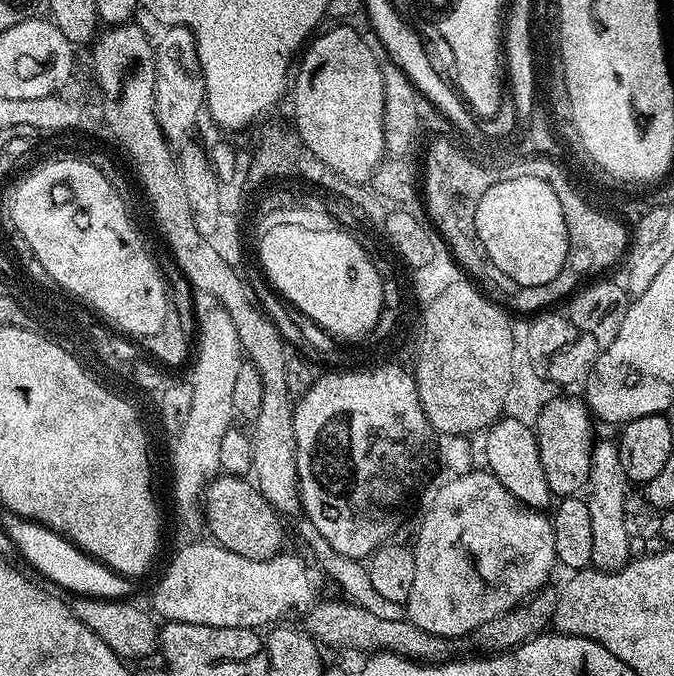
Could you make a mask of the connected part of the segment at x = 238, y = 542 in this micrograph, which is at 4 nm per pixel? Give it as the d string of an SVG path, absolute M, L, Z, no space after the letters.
M217 475L206 489L206 503L202 513L208 519L211 539L234 554L251 560L269 560L277 555L284 544L282 517L257 490L251 479L243 476Z

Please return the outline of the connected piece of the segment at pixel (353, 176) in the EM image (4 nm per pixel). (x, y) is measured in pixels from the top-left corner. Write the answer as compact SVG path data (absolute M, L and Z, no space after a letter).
M332 28L329 32L323 32L303 49L299 57L294 83L290 88L290 112L294 117L294 127L302 136L302 142L315 156L322 158L322 162L326 162L326 166L330 166L330 170L334 170L342 179L363 184L371 181L373 172L386 156L382 64L381 61L376 61L371 46L354 29Z

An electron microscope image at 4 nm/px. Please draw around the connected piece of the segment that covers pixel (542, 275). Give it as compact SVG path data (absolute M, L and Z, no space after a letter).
M515 178L490 186L476 207L476 233L494 266L525 290L534 290L553 280L566 262L567 230L562 208L557 195L541 179Z

